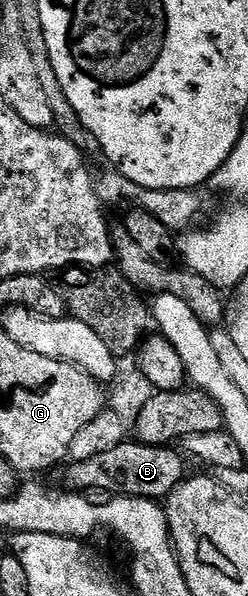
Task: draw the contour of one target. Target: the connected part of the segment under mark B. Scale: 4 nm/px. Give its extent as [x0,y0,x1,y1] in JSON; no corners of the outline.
[72,440,186,499]

